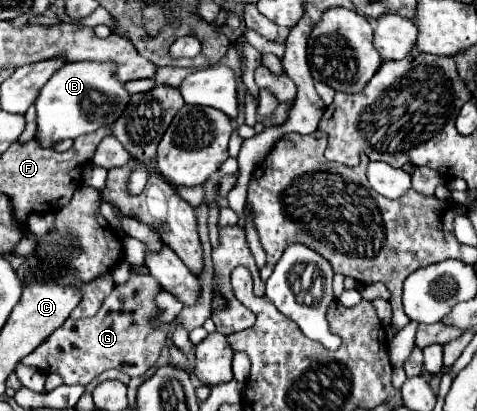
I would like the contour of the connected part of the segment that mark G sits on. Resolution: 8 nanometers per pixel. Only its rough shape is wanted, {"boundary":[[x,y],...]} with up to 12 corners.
{"boundary":[[133,271],[97,315],[67,319],[21,363],[87,385],[145,375],[167,343],[161,285]]}

